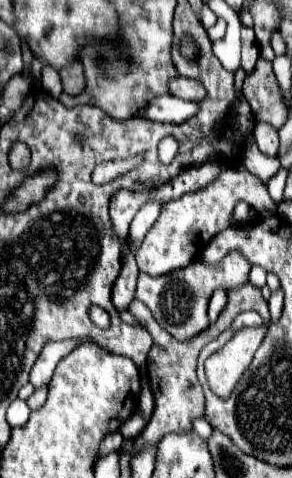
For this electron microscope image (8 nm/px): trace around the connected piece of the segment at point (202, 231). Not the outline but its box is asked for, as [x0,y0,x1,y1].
[136,163,276,275]

